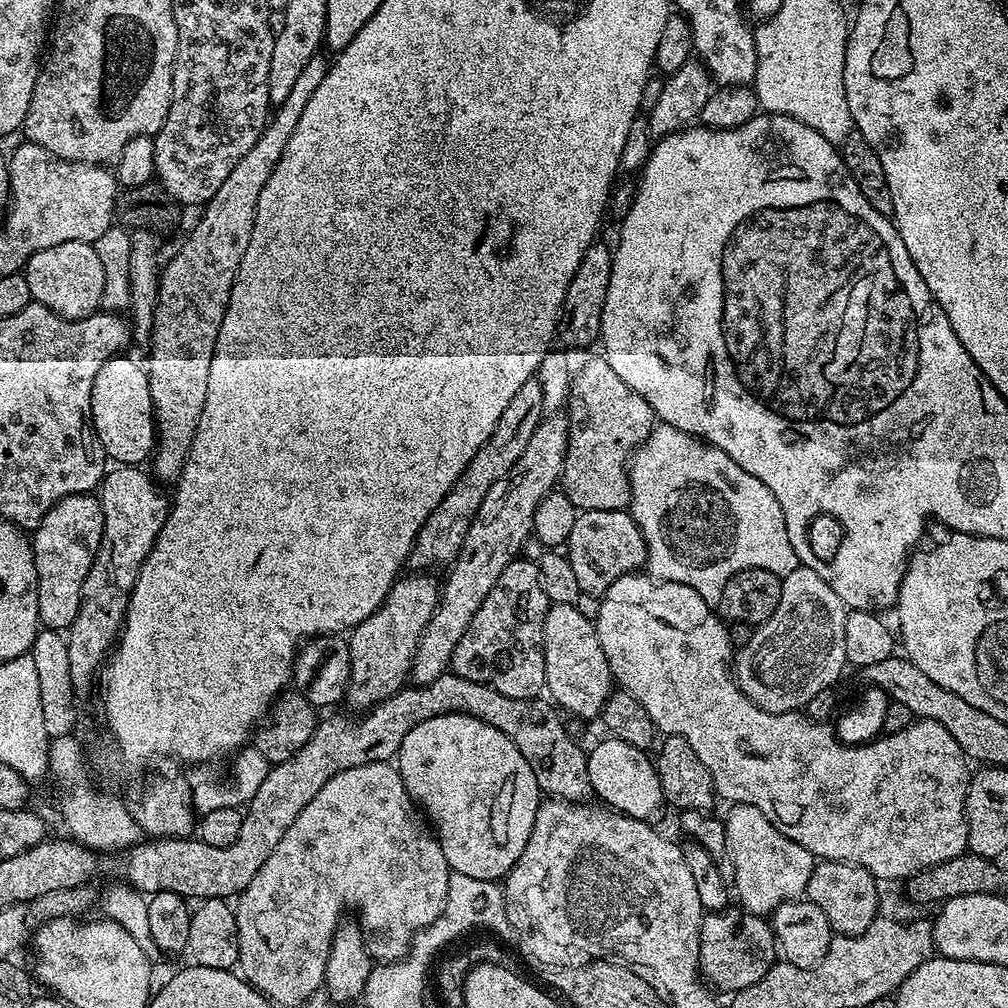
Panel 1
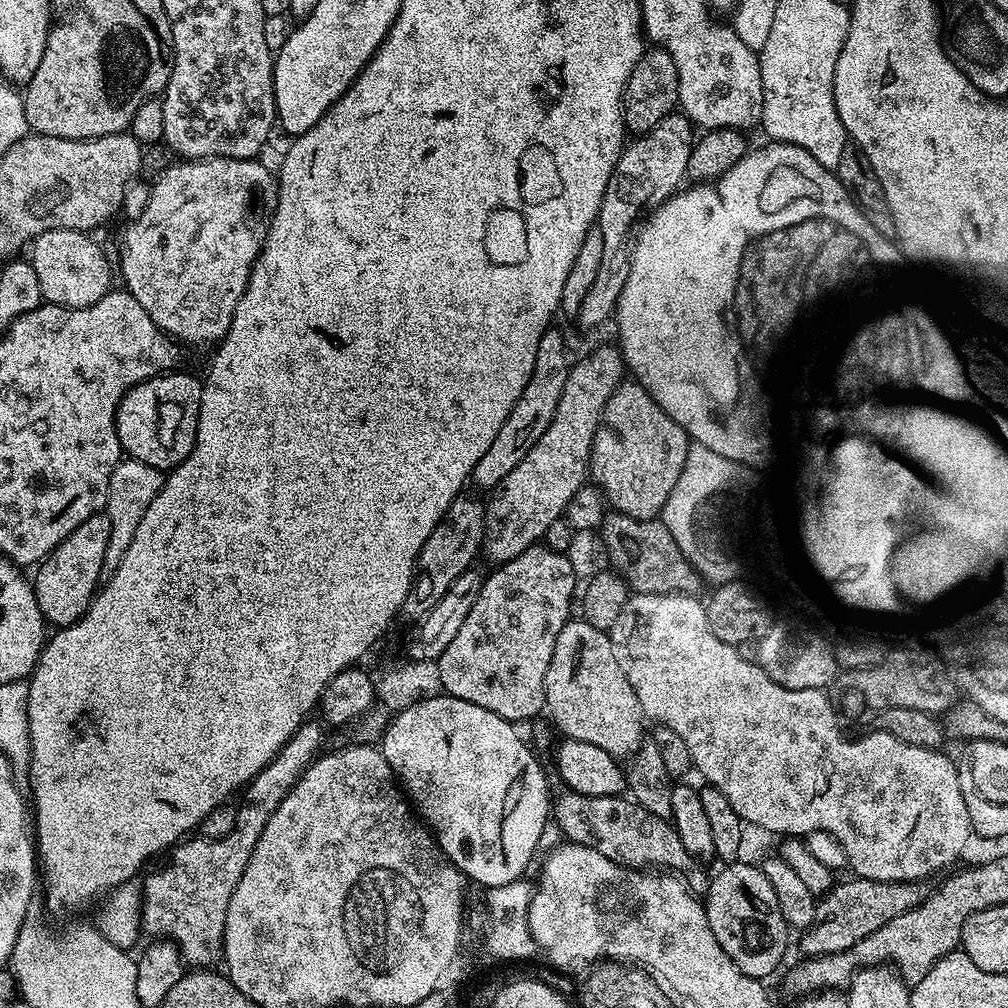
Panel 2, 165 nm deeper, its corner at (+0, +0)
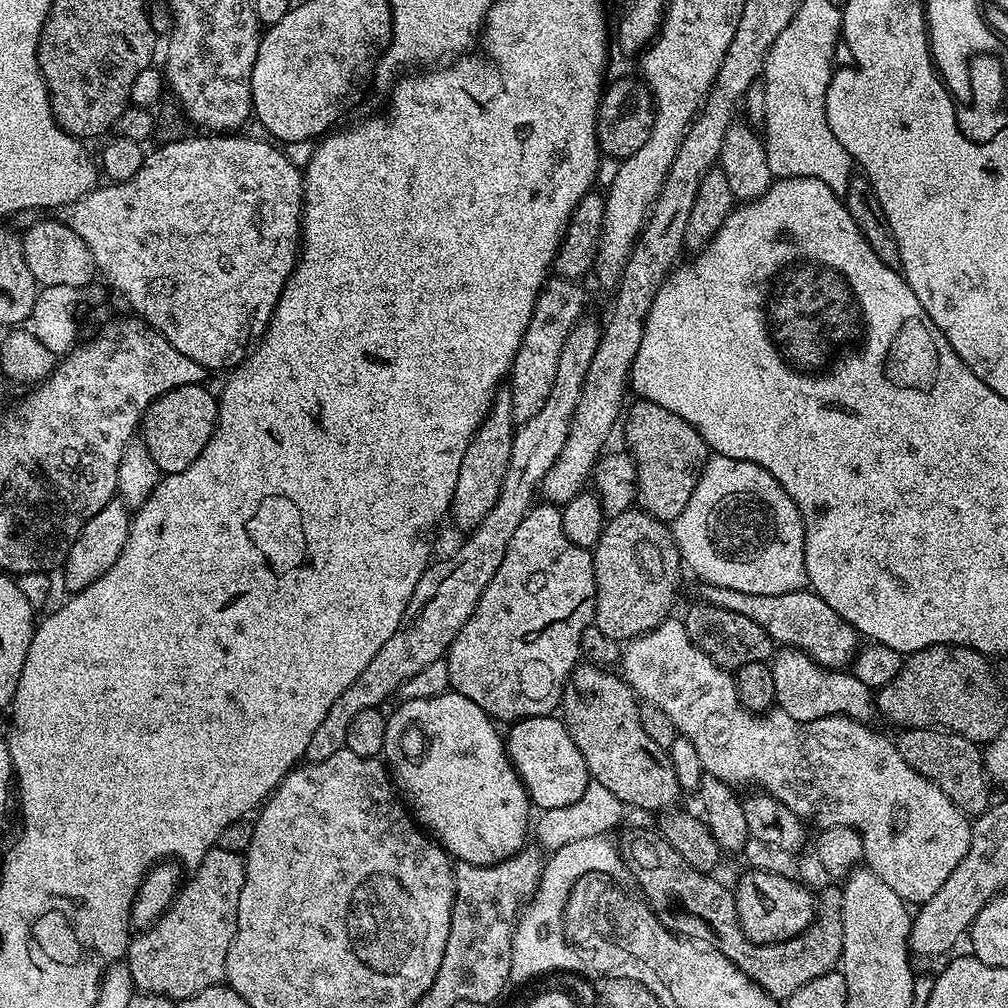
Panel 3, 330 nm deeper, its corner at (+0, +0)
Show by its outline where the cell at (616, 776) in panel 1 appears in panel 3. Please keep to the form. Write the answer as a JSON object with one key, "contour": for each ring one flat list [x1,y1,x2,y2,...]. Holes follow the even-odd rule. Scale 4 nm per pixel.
{"contour":[[555,715,535,716,534,718,515,721,509,728,512,729,506,732,508,757,512,759,512,765,516,768,525,790,528,791,529,801,535,807,537,804,538,809,545,810,568,806,570,803,576,802,578,798,582,798,582,794,585,793,590,781,586,758,582,758,582,750,578,750,578,746,574,746,563,719,557,718]]}

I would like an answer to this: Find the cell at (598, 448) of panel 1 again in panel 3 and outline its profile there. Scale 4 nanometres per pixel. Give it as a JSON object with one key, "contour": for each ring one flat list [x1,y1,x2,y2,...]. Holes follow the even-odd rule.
{"contour":[[640,398,635,401,637,404,632,409,629,407,626,412,624,424,624,440,627,451,630,453,632,461,636,463,636,473,638,482,636,483,636,499,639,507,650,513,654,518,665,522,671,522,686,510,686,502,690,502,690,494,694,494,694,486,698,486,700,471,704,468,710,455,708,443,678,414,670,414,670,410,665,410,663,406,658,406,654,402]]}

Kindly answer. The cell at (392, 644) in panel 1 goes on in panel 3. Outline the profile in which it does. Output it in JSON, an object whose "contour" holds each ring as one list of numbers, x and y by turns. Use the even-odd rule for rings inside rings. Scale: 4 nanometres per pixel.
{"contour":[[508,390,497,391,492,399,486,418,478,426,466,454,462,454,462,466,458,466,458,486,454,486,454,498,450,509,453,520,464,534,478,527,482,518,490,514,498,494,502,490,502,478,506,478,506,466,510,462,512,436,516,433,517,421,512,413,512,393]]}

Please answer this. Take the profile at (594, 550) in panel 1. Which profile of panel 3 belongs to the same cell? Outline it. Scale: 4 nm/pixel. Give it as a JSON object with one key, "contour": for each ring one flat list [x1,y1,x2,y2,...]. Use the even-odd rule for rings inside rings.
{"contour":[[701,583,699,599,706,604,746,614,750,622,758,622,762,630,777,645,804,652,823,668,844,670,851,665,857,651,858,633,814,591,801,590,790,594,742,594,740,590,726,590,726,586]]}

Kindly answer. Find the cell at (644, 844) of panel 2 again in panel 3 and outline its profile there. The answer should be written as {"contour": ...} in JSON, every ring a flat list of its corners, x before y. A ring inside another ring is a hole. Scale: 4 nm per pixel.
{"contour":[[659,831,634,833,622,844,622,859,627,875,632,875,637,886,644,891,643,899,648,907,670,931,715,948,777,1002,790,999,794,990,839,965,844,937,839,887,819,893,816,915,797,936,781,944,755,944,740,929,733,889,719,884,715,875,694,870,694,866,684,861,682,854,678,854,678,850,674,850,674,846,670,846]]}

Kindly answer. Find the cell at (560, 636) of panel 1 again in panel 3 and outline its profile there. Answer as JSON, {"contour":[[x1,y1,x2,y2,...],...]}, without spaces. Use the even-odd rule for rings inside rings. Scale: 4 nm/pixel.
{"contour":[[591,662,577,663,564,685,562,719,574,746,578,746,578,750,582,750,582,758,586,758,589,777,606,786,629,809,641,808,644,812,660,814,671,809,676,799,681,799,678,778,674,778,674,766,667,751,647,736,646,729,642,727,638,697,617,673,615,676,607,667]]}

